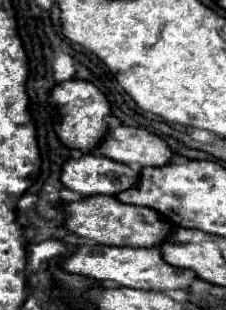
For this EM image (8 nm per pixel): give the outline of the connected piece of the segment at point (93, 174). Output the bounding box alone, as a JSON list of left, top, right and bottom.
[61,154,137,196]

